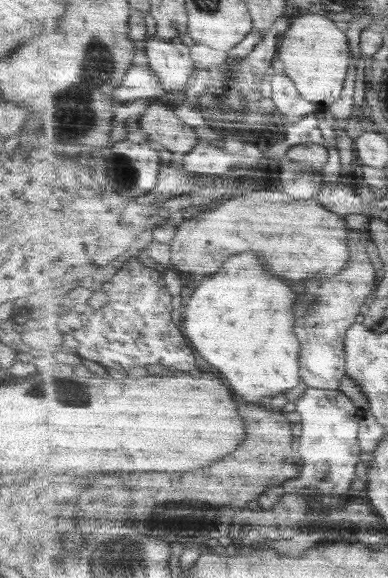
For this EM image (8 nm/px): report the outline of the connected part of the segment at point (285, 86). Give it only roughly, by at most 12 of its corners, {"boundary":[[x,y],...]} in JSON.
{"boundary":[[288,75],[274,77],[274,101],[290,121],[320,109]]}

